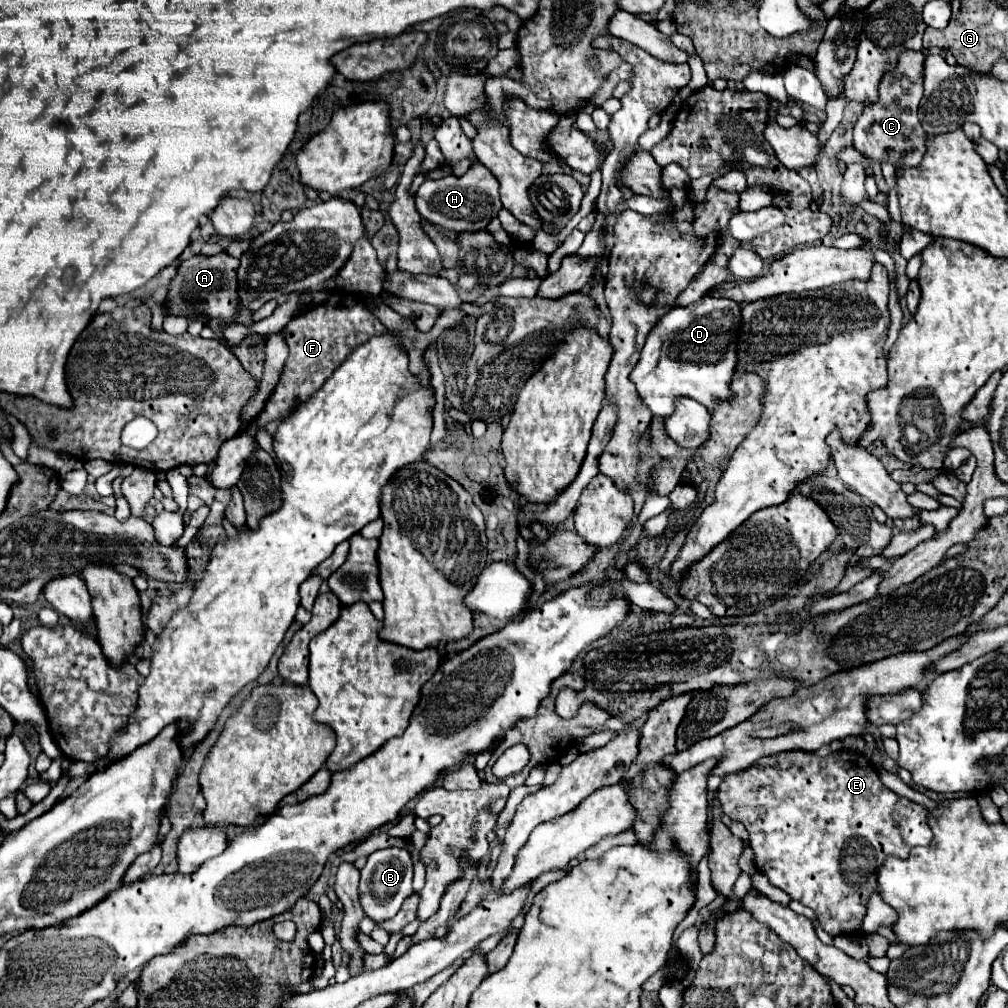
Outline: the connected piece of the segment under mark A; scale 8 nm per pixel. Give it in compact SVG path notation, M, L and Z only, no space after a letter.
M218 253L212 257L206 255L196 255L192 259L186 259L180 263L176 277L170 283L168 291L168 313L170 315L204 315L208 319L220 319L222 323L228 323L236 317L240 305L238 305L238 279L236 279L236 269L240 261L230 257L228 253Z

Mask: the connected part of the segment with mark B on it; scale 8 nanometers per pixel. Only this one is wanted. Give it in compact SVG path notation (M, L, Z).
M400 847L380 849L368 857L368 863L360 871L360 905L366 917L378 923L378 921L388 921L390 917L394 917L394 913L398 913L398 909L402 907L402 901L406 901L406 897L414 893L412 867L414 865L412 865L410 853Z

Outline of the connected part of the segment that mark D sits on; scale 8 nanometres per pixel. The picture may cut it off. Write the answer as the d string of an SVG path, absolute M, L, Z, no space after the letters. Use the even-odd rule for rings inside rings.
M710 295L686 307L674 307L658 319L658 325L646 337L640 361L630 373L630 381L652 415L668 417L680 395L696 399L706 407L718 405L718 399L732 399L730 381L738 361L734 339L738 339L740 321L738 303Z

